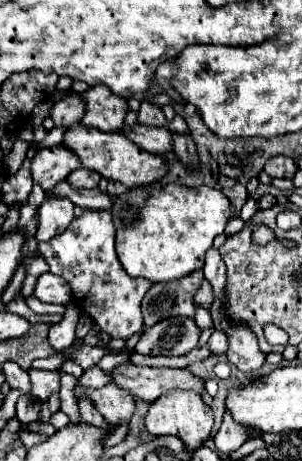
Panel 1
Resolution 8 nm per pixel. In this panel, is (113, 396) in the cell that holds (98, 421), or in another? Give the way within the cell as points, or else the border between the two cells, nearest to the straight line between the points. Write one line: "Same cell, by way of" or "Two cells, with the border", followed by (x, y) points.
Two cells, with the border (78, 401), (82, 398), (90, 399), (91, 403), (93, 403), (93, 405), (95, 406), (95, 409), (105, 418), (107, 427)

